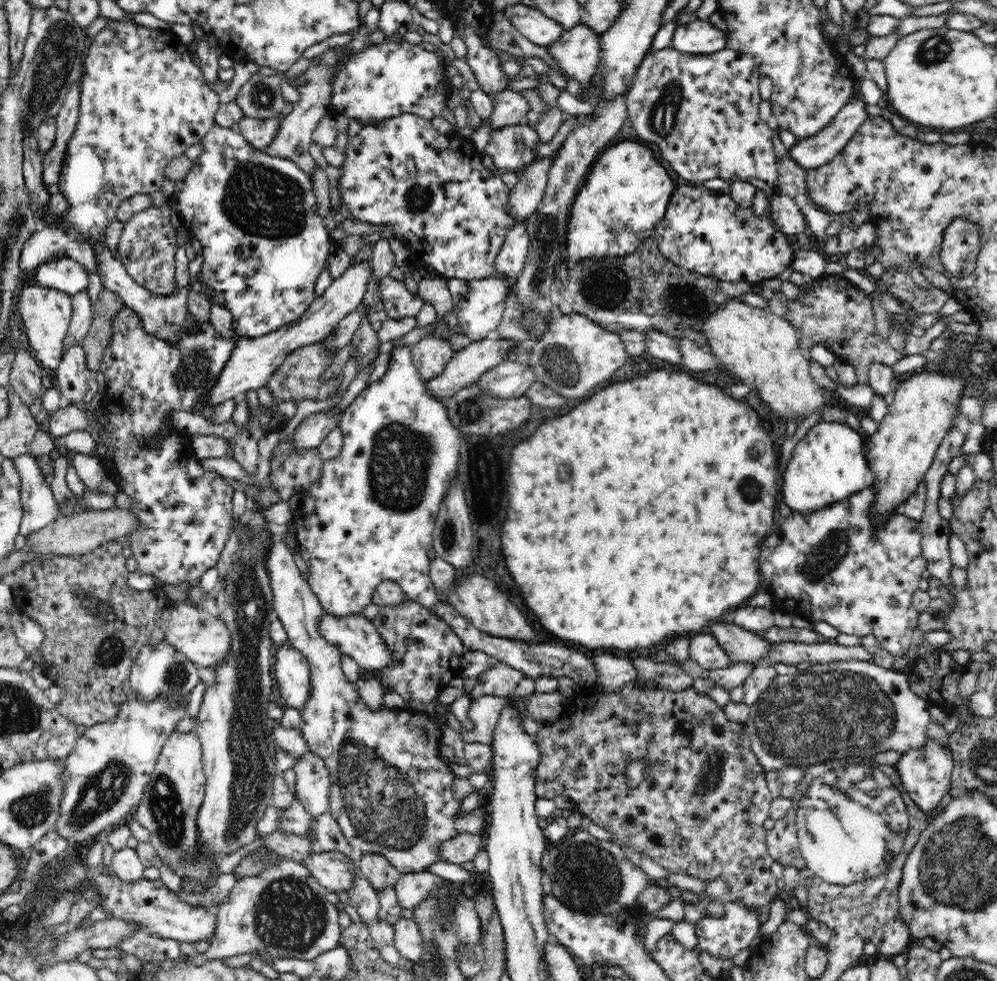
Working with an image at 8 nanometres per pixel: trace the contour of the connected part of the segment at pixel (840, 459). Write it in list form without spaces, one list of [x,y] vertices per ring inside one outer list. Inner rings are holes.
[[[820,420],[812,426],[796,444],[785,468],[781,479],[782,500],[792,513],[797,514],[812,514],[828,508],[875,482],[859,433],[837,422]]]

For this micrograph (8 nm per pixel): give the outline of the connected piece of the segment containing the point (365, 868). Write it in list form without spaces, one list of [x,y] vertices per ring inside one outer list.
[[[365,855],[356,863],[356,867],[366,877],[366,881],[370,883],[377,895],[395,889],[401,876],[401,873],[396,871],[396,867],[392,867],[380,855]]]

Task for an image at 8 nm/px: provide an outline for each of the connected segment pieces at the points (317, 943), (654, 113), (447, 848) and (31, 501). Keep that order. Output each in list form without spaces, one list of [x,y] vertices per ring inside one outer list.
[[[281,859],[277,866],[268,869],[259,876],[247,877],[236,882],[227,899],[215,911],[216,933],[210,942],[209,950],[203,954],[206,960],[216,961],[262,950],[278,959],[312,961],[320,954],[338,947],[342,929],[339,926],[338,909],[326,900],[329,892],[316,881],[308,867],[292,859]]]
[[[674,47],[665,48],[648,53],[642,62],[638,65],[632,84],[626,92],[627,95],[627,114],[629,114],[630,122],[636,132],[637,140],[652,150],[660,162],[670,168],[672,174],[680,176],[682,180],[686,180],[689,184],[702,184],[705,180],[711,178],[720,178],[729,180],[732,176],[739,176],[740,181],[755,185],[756,189],[760,189],[768,194],[776,192],[779,185],[778,163],[776,163],[776,148],[774,147],[774,136],[772,132],[773,124],[766,123],[758,116],[758,106],[760,106],[761,98],[759,93],[759,82],[761,74],[759,73],[756,61],[745,52],[740,52],[732,48],[726,48],[720,52],[713,52],[708,55],[688,54],[680,52]]]
[[[464,834],[441,847],[441,854],[446,862],[463,866],[470,864],[476,856],[485,849],[485,837],[480,835]]]
[[[27,453],[12,462],[23,481],[24,516],[20,524],[20,534],[34,538],[40,530],[54,524],[61,514],[50,491],[50,484],[42,477],[38,459]]]

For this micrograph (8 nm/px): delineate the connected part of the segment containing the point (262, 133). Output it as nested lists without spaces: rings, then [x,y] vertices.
[[[242,116],[236,124],[236,129],[254,148],[262,150],[265,146],[268,146],[269,142],[272,142],[282,121],[282,116],[262,120]]]

